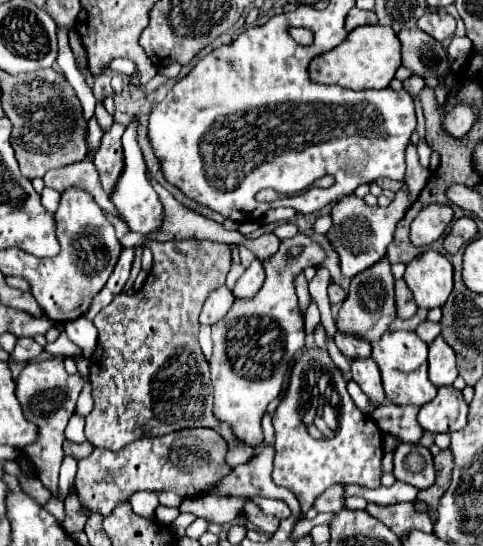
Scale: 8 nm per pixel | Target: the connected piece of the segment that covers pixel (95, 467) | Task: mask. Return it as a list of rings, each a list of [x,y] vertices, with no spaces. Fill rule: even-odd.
[[[186,428],[160,438],[140,438],[118,452],[94,448],[94,452],[78,462],[76,490],[78,498],[90,510],[110,514],[118,502],[130,498],[138,490],[174,492],[180,498],[200,498],[216,488],[232,466],[226,464],[226,440],[212,428]]]

